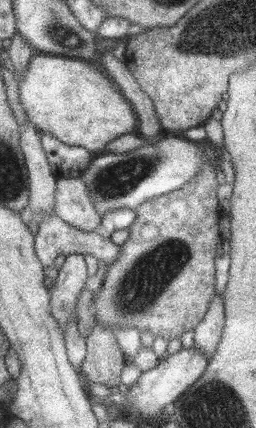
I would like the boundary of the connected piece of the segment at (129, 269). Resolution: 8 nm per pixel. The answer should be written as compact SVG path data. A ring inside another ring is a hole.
M206 161L201 171L182 188L148 199L136 208L135 221L128 227L129 238L119 248L119 255L107 267L106 277L96 296L97 324L108 328L129 326L142 332L151 332L167 341L180 339L189 330L195 330L216 296L216 248L220 233L221 204L216 197L218 188L216 168Z

